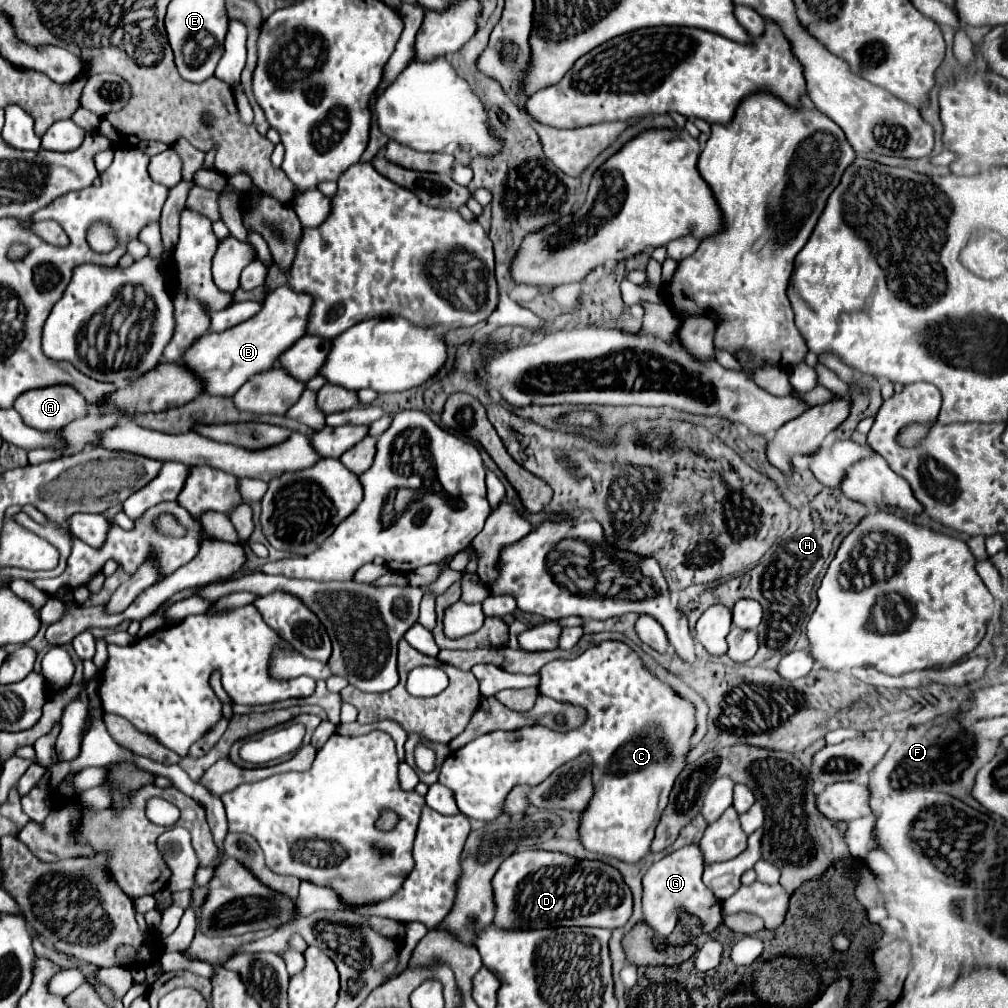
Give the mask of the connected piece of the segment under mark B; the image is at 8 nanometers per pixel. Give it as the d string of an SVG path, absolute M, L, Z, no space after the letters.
M277 287L267 293L263 309L249 321L221 333L209 331L203 337L197 337L193 345L185 349L181 363L201 383L203 393L231 397L249 377L273 367L279 355L289 349L299 337L303 337L309 309L309 295L295 293L289 287Z

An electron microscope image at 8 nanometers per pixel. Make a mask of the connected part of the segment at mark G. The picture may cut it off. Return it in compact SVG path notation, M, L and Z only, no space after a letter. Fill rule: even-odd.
M687 845L681 847L669 855L665 855L661 861L653 863L645 877L643 877L643 923L649 925L657 935L667 937L679 917L679 909L697 915L701 921L705 921L705 933L711 933L721 923L721 901L713 897L713 893L703 885L703 857L699 851L699 845Z

